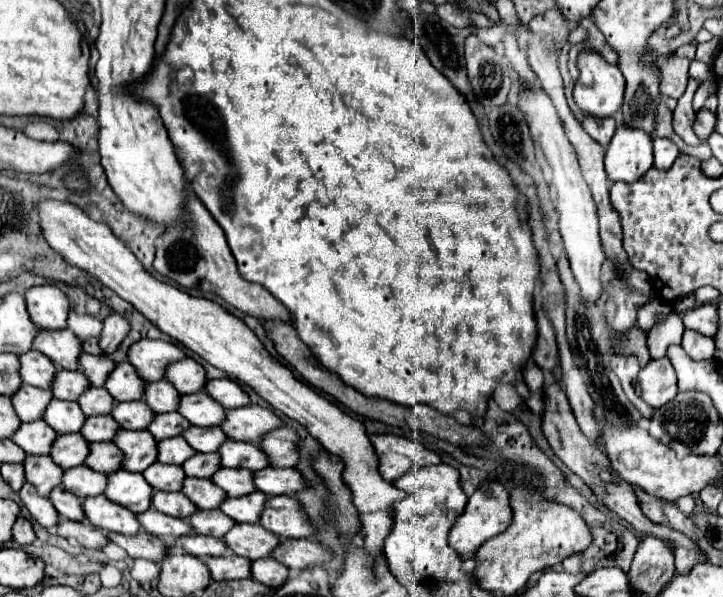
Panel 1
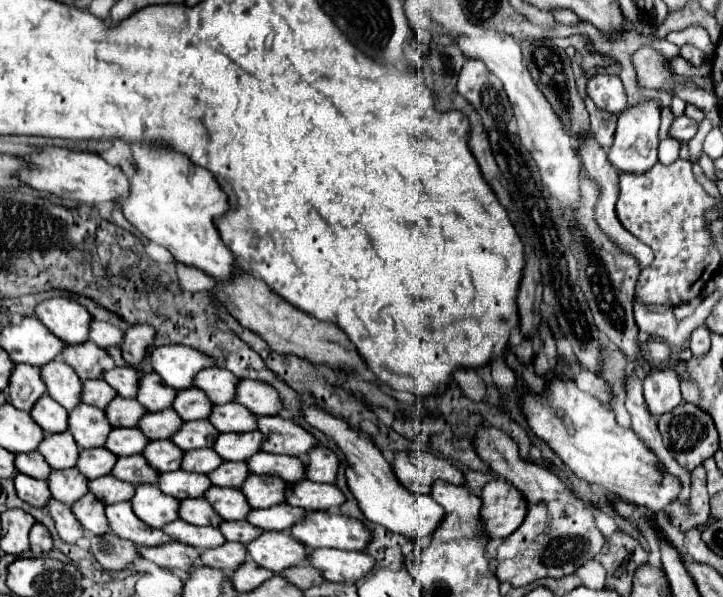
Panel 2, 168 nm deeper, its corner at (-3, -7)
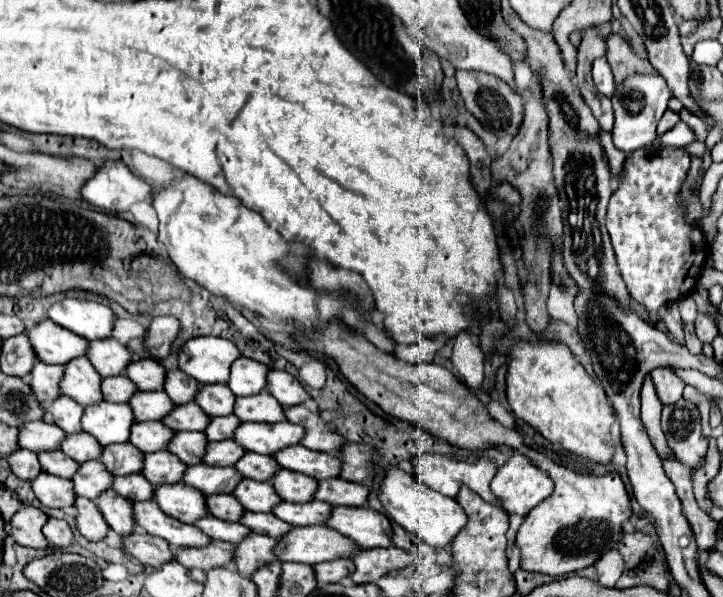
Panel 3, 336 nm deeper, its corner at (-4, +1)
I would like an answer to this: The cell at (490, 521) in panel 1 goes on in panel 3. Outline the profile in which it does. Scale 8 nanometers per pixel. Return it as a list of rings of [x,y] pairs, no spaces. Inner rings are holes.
[[[513,454],[491,480],[499,506],[509,514],[525,516],[553,492],[553,482],[545,472],[529,464],[521,454]]]

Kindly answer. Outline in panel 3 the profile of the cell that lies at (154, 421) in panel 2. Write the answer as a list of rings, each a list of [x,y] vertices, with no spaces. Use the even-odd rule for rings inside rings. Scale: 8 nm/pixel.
[[[189,402],[189,404],[175,406],[161,422],[175,432],[179,432],[179,430],[205,430],[205,426],[209,424],[209,416],[205,416],[205,412],[201,412],[201,408],[195,402]]]

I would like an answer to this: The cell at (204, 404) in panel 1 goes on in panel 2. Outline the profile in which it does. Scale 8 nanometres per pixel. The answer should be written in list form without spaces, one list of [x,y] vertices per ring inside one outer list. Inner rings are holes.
[[[238,402],[214,406],[214,410],[210,414],[210,422],[220,432],[250,432],[250,430],[258,428],[256,414],[248,412],[248,408],[244,408]]]

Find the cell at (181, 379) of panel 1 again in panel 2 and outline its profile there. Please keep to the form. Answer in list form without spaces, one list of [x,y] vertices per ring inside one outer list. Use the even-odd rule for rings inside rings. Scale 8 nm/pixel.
[[[208,368],[196,376],[194,386],[204,390],[214,404],[226,404],[236,398],[236,386],[240,378],[226,368]]]

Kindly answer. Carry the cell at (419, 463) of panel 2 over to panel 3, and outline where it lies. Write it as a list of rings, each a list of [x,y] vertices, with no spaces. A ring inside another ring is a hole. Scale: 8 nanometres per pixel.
[[[425,452],[425,454],[419,454],[415,458],[411,459],[414,475],[417,476],[421,483],[425,484],[427,488],[435,488],[437,492],[445,494],[445,496],[457,496],[457,490],[459,490],[459,484],[467,484],[473,492],[477,492],[481,498],[489,500],[489,502],[497,502],[495,494],[491,492],[489,488],[489,482],[491,478],[495,476],[497,472],[497,466],[491,464],[489,460],[485,458],[479,458],[477,462],[465,462],[465,460],[455,460],[451,456],[445,456],[445,454],[435,454],[435,452]]]

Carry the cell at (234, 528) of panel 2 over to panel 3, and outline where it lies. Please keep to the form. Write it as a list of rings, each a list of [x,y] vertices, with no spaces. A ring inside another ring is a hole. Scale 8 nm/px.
[[[245,512],[239,524],[247,526],[251,532],[261,532],[271,538],[279,538],[291,530],[291,524],[275,518],[273,514],[263,514],[263,512]]]

